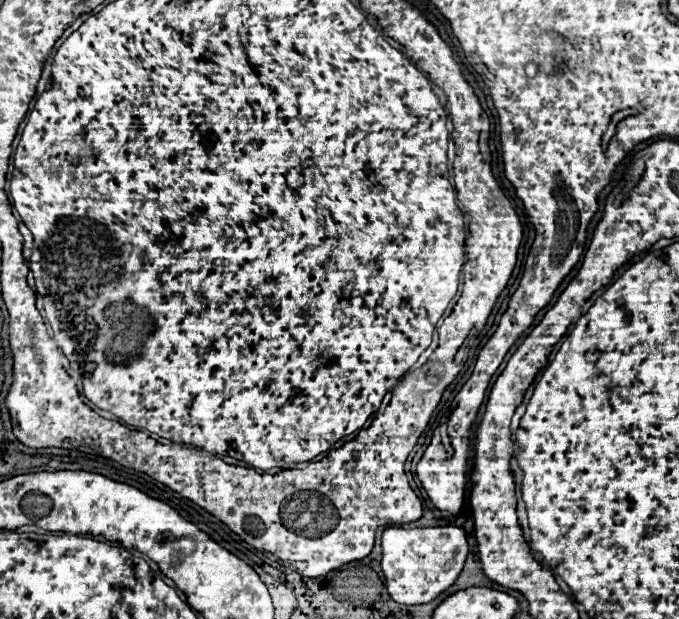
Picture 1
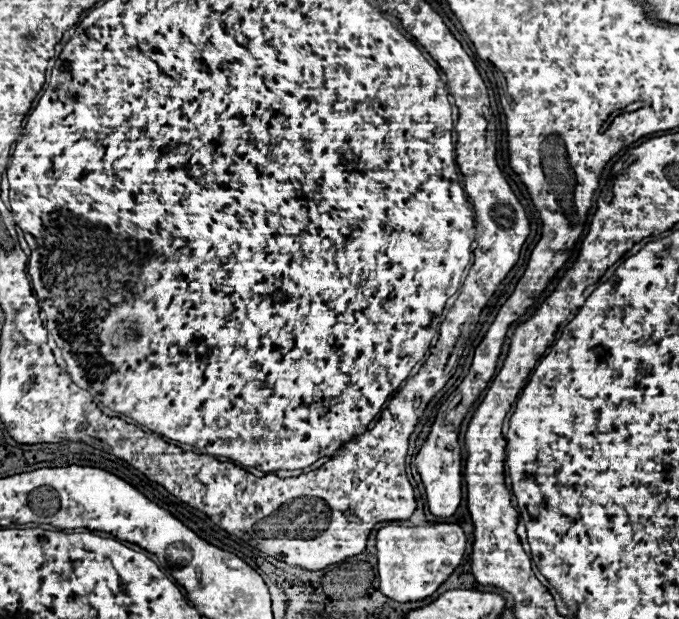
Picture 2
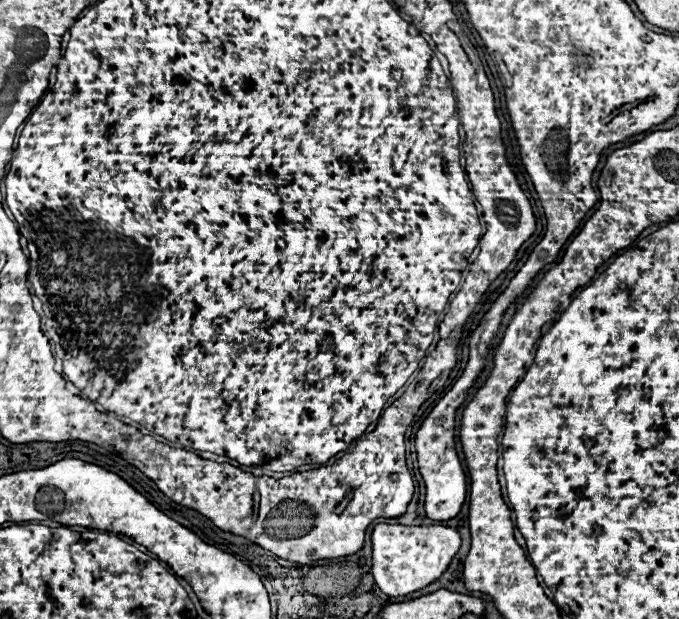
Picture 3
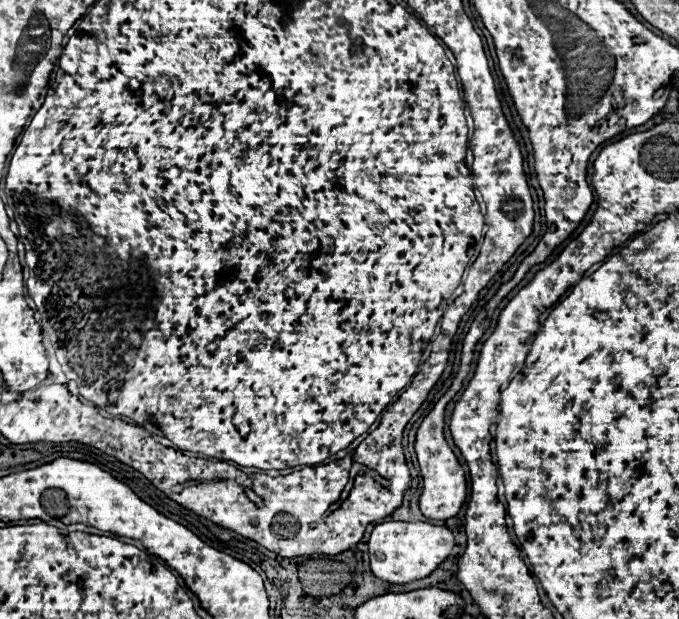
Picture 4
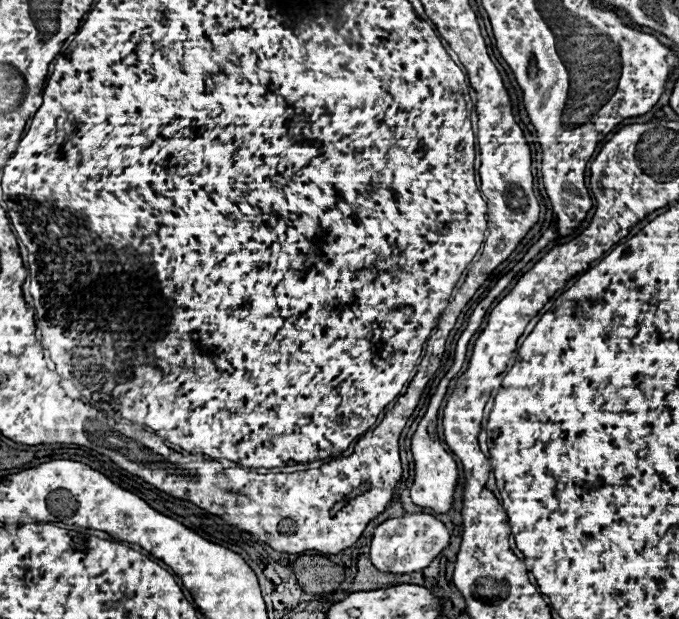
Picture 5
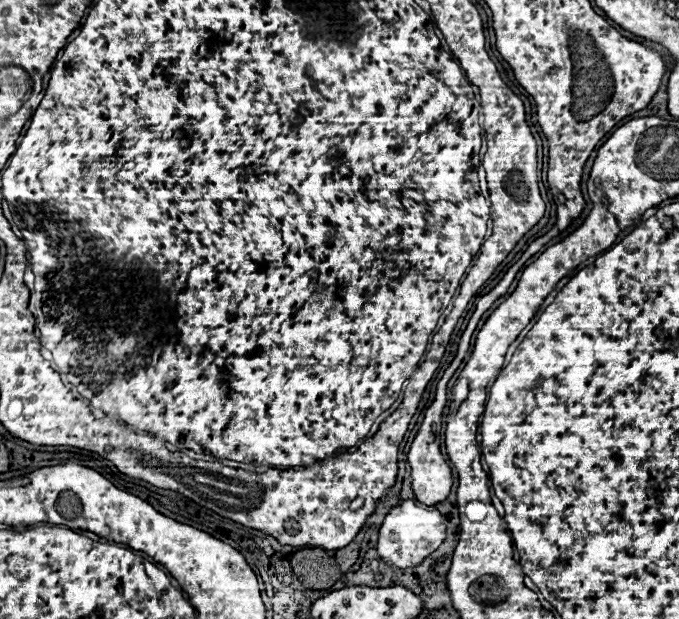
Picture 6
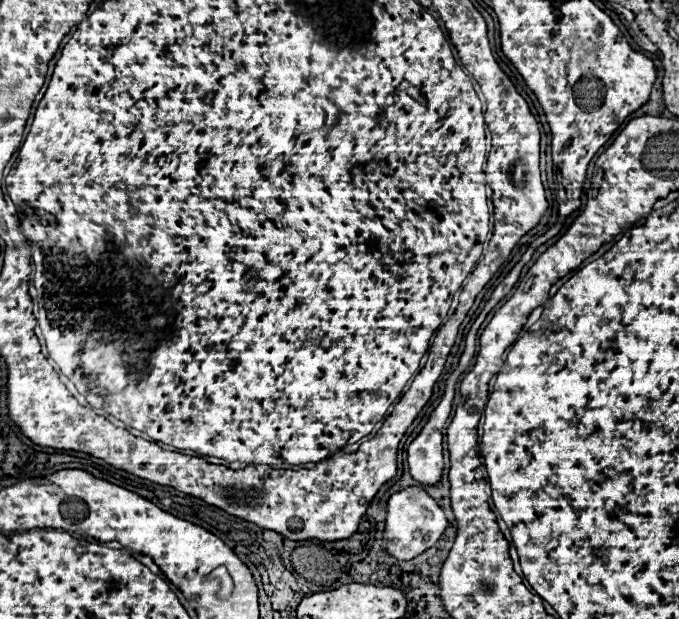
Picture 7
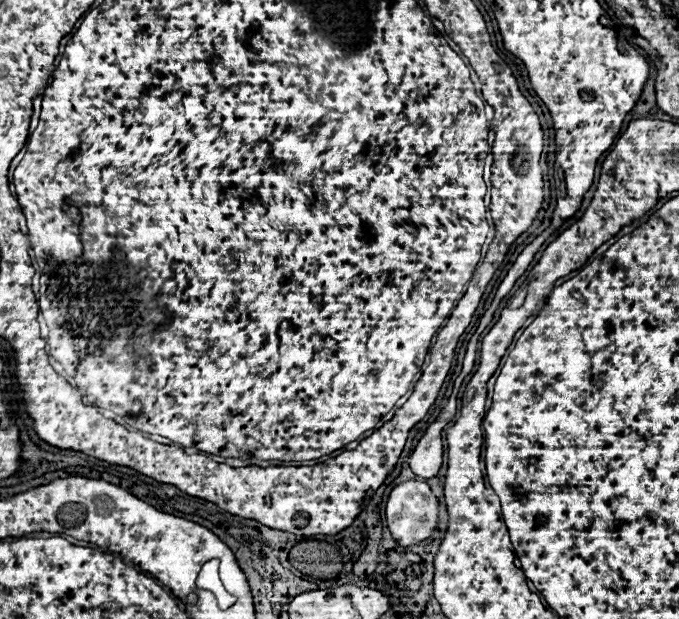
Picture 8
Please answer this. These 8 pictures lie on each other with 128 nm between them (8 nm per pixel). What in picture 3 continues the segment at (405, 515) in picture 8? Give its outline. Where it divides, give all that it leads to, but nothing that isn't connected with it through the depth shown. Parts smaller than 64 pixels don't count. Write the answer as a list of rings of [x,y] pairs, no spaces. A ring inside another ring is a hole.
[[[378,524],[372,532],[372,574],[378,588],[388,596],[406,596],[436,582],[458,554],[462,538],[450,526],[402,526]]]

